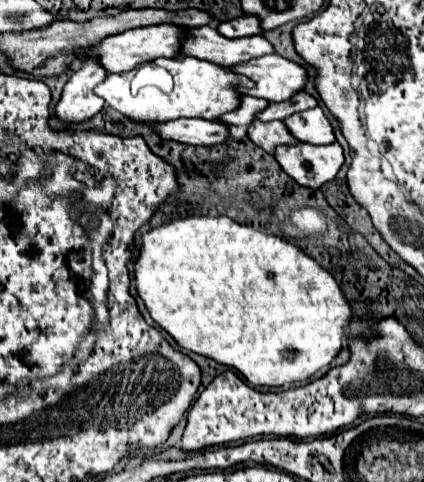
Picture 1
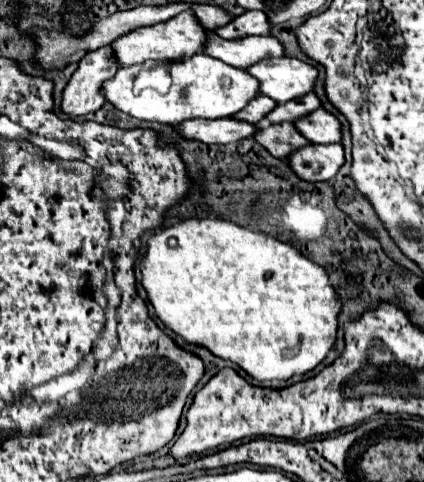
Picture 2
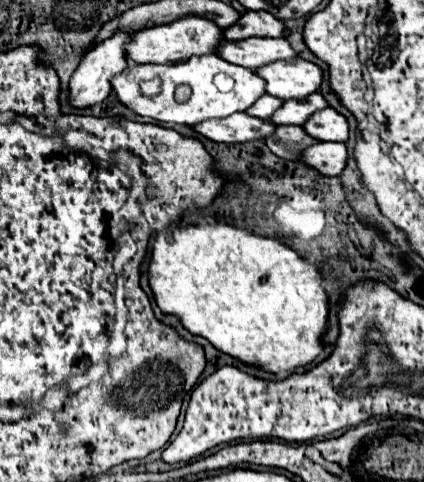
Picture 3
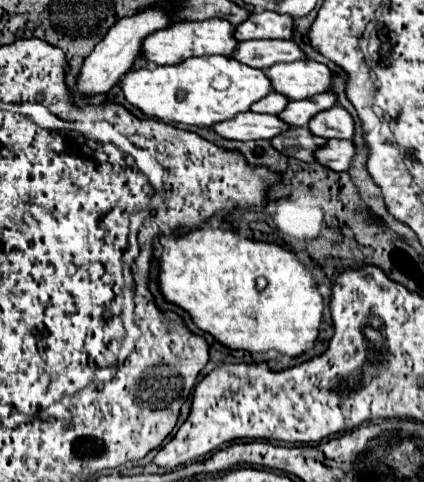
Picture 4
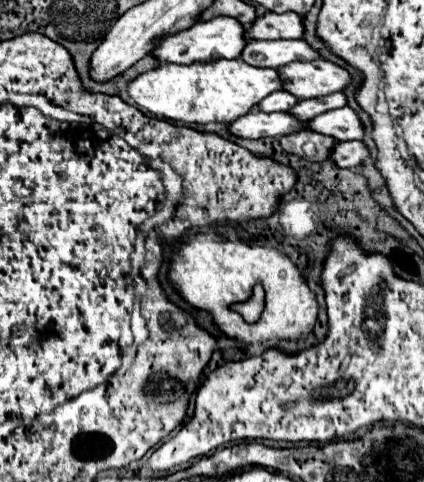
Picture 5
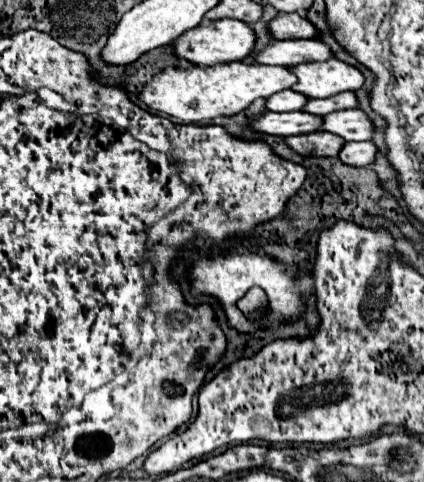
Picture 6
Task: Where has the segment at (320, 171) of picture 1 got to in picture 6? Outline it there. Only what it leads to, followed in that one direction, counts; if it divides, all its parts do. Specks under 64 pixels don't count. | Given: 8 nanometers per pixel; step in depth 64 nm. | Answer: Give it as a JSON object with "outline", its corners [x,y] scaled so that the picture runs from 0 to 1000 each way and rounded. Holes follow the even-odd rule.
{"outline":[[[816,295],[807,303],[797,328],[807,332],[807,340],[854,349],[854,344],[868,344],[868,340],[882,336],[887,303],[877,295],[830,295],[830,299]]]}

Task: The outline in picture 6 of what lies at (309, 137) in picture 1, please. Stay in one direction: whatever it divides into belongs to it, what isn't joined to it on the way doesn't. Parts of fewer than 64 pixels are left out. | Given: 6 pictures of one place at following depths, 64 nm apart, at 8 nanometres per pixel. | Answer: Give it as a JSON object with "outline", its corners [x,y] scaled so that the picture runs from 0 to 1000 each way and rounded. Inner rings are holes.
{"outline":[[[821,224],[811,232],[783,232],[783,237],[764,241],[759,249],[764,249],[764,266],[755,266],[755,270],[783,274],[783,278],[811,286],[816,295],[873,290],[882,278],[877,253],[844,224]]]}

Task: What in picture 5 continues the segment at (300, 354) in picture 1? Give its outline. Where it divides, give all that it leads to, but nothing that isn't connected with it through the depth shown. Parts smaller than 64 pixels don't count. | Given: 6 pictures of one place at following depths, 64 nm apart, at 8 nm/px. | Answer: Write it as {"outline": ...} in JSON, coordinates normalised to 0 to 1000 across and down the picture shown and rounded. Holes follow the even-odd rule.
{"outline":[[[467,481],[443,502],[425,506],[401,531],[396,581],[434,627],[458,643],[500,660],[500,672],[538,701],[575,714],[604,710],[703,710],[736,693],[750,660],[750,627],[726,598],[722,577],[698,548],[651,515],[547,502],[514,481]],[[604,585],[623,589],[623,643],[613,664],[585,672],[571,651],[552,647],[552,631],[580,627],[594,614]]]}

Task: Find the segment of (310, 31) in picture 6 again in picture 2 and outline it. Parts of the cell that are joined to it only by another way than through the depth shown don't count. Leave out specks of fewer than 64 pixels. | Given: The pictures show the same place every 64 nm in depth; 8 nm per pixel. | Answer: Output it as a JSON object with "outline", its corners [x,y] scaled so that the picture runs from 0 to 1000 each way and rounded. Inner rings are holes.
{"outline":[[[575,25],[571,33],[542,41],[528,58],[514,58],[505,66],[524,79],[538,79],[538,83],[575,79],[575,75],[594,75],[594,71],[632,75],[637,50],[632,50],[632,37],[623,33],[623,25]]]}

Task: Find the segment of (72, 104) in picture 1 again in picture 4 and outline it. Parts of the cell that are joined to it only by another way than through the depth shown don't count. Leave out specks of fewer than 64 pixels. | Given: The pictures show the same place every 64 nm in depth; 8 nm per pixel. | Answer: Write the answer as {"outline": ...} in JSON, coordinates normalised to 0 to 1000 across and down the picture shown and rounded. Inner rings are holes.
{"outline":[[[349,17],[340,25],[316,25],[316,29],[278,41],[198,124],[193,145],[184,154],[184,170],[179,170],[184,191],[203,203],[255,195],[259,183],[283,166],[283,158],[292,158],[292,149],[302,149],[311,141],[316,124],[330,116],[330,91],[335,91],[340,75],[349,75],[368,62],[382,62],[410,46],[401,37],[401,25],[387,25],[387,21],[392,17]]]}

